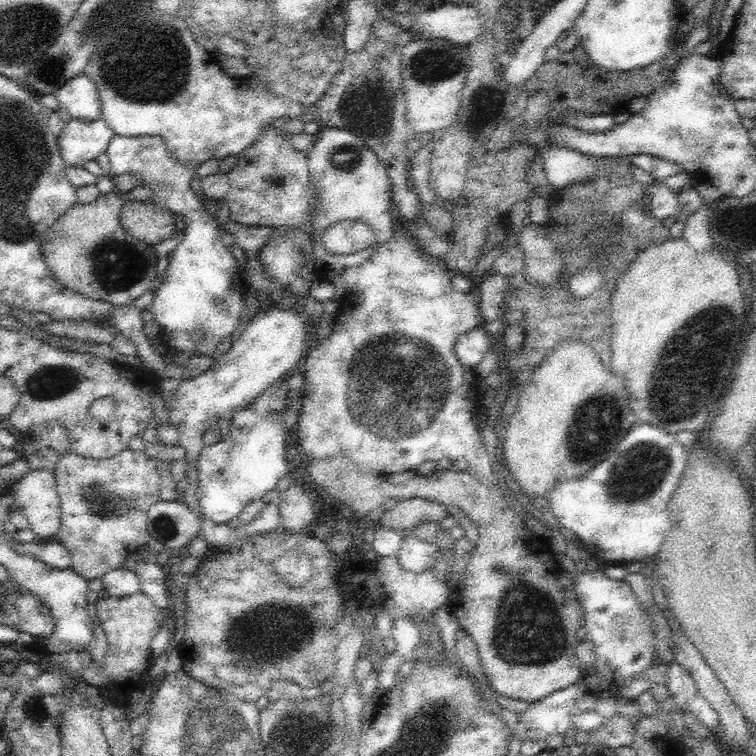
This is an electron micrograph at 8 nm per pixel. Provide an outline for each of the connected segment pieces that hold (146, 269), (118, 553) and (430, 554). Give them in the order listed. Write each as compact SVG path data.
M114 191L99 195L90 204L76 202L62 216L59 216L50 228L46 229L41 242L42 254L58 284L70 291L94 300L102 300L113 306L130 305L147 290L154 289L153 285L158 277L156 265L159 256L154 251L153 244L144 243L122 227L120 218L124 201L124 194Z
M128 447L109 459L93 459L80 456L71 451L64 452L56 462L53 471L58 486L60 504L60 526L56 538L62 547L70 553L70 569L86 580L102 578L108 571L120 568L126 564L130 556L135 557L136 550L151 541L145 515L147 510L160 500L161 472L158 471L158 461L146 456L142 450L131 450Z
M412 536L403 538L397 558L400 566L408 572L422 572L434 567L438 560L444 559L445 550L436 546L436 542L428 543Z

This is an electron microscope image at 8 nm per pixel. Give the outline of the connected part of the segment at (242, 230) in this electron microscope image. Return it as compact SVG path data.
M224 217L221 219L221 227L234 236L235 243L242 248L245 258L258 255L259 250L275 231L275 228L267 226L244 226Z

